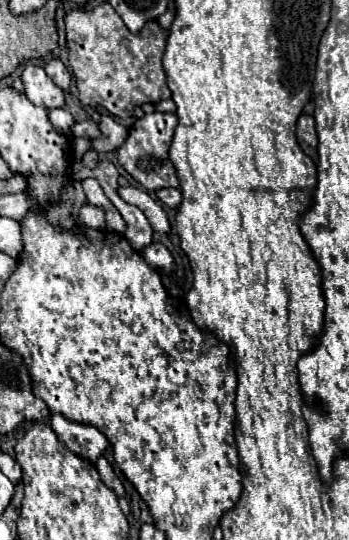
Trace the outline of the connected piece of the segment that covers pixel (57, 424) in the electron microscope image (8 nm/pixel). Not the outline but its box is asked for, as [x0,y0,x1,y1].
[49,414,109,462]

